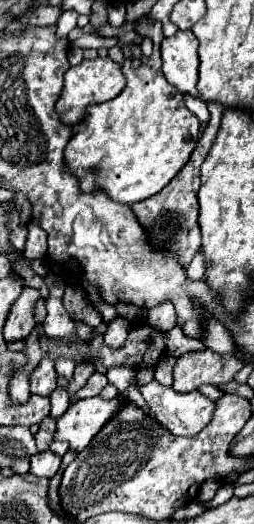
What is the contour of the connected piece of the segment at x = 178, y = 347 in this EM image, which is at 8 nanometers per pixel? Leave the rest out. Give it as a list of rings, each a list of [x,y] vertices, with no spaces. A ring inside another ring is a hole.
[[[175,326],[175,328],[171,328],[171,330],[163,332],[163,334],[167,336],[167,352],[173,354],[175,358],[179,358],[179,356],[183,356],[183,354],[187,354],[187,352],[205,350],[205,344],[203,344],[203,342],[199,342],[199,340],[195,340],[195,338],[187,338],[187,336],[179,330],[179,326]]]

